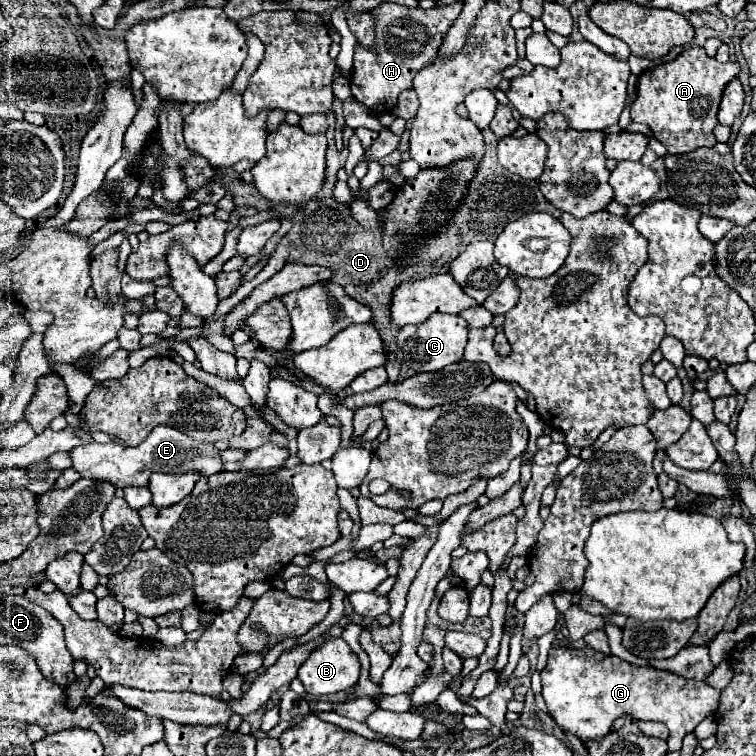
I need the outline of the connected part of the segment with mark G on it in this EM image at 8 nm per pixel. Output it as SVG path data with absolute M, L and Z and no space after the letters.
M586 646L582 650L550 650L548 664L542 670L542 696L556 724L582 742L602 740L612 730L612 722L628 714L634 720L664 722L670 730L670 752L674 752L682 748L682 738L692 732L696 724L716 712L720 690L706 682L686 680L652 666L636 666Z

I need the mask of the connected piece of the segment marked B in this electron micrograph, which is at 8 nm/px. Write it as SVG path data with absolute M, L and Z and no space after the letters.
M328 636L320 646L316 646L308 654L308 658L302 662L300 672L298 672L300 682L304 684L304 688L310 696L326 696L326 694L346 690L352 684L356 684L358 674L360 674L358 656L352 652L352 648L346 644L344 638L334 638L334 636Z

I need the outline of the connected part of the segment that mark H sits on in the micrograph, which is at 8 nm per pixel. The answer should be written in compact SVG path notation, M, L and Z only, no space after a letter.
M452 2L446 6L434 6L430 10L408 8L400 4L380 4L370 12L374 16L376 30L376 52L364 48L360 42L354 48L354 68L350 74L352 96L364 104L370 112L392 112L398 94L412 88L416 72L430 66L438 54L438 48L450 30L452 22L462 10L462 2Z

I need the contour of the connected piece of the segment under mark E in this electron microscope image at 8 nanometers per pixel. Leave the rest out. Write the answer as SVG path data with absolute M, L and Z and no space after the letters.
M156 426L154 432L140 444L140 446L120 446L116 442L108 444L82 444L70 450L72 468L82 474L82 478L94 480L108 480L118 488L126 486L146 486L150 472L186 472L198 470L202 476L210 476L222 470L222 460L218 458L218 450L212 444L200 444L186 436L184 432L170 428L170 426Z

